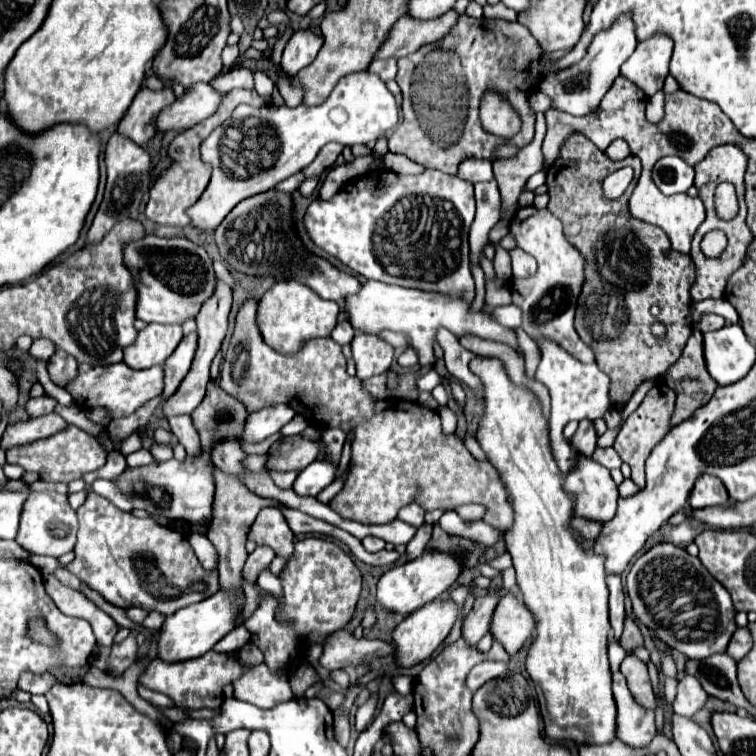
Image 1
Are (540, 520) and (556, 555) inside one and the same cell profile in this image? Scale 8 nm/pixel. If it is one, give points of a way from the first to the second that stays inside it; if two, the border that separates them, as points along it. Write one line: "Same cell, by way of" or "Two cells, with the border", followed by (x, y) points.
Same cell, by way of (555, 552)

